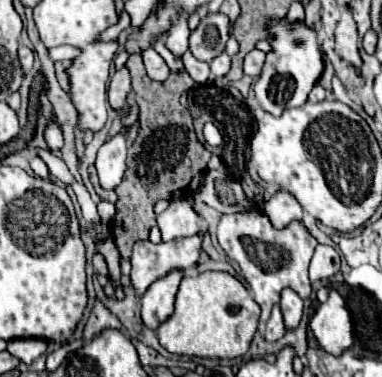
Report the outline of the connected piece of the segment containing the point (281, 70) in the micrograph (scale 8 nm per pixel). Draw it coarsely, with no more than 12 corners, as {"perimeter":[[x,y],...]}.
{"perimeter":[[270,21],[254,93],[280,117],[324,71],[316,33]]}

